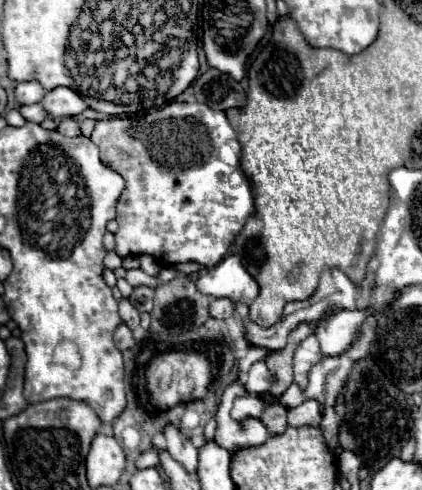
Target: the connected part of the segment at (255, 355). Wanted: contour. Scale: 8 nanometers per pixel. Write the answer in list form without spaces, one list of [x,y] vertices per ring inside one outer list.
[[[248,347],[246,353],[240,357],[240,371],[246,373],[256,361],[264,361],[272,351],[264,349],[264,347]]]

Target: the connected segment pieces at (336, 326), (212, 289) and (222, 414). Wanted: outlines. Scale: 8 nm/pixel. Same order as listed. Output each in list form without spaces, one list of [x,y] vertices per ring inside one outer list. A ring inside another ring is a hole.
[[[336,311],[332,315],[324,315],[316,327],[314,335],[320,341],[320,349],[324,355],[340,355],[340,351],[348,349],[348,343],[356,339],[360,323],[366,319],[368,311]]]
[[[226,255],[218,265],[200,273],[196,287],[210,297],[226,297],[232,301],[252,301],[258,295],[256,279],[244,269],[236,255]]]
[[[240,381],[228,385],[220,397],[218,411],[214,415],[218,429],[214,435],[214,443],[224,447],[230,455],[236,455],[240,449],[258,447],[267,440],[268,433],[261,420],[248,418],[248,423],[236,423],[230,417],[230,405],[236,397],[248,395]]]

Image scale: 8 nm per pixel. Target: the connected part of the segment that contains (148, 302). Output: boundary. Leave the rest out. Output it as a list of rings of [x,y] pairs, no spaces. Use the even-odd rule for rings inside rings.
[[[136,287],[134,293],[130,295],[132,305],[142,313],[142,311],[150,311],[152,309],[152,299],[154,299],[154,289],[152,287]]]

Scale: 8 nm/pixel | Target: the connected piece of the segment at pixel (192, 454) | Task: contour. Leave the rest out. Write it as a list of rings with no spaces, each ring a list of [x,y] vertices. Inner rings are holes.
[[[168,425],[164,429],[164,437],[166,437],[166,451],[172,455],[174,461],[178,461],[188,473],[196,473],[198,471],[198,449],[190,443],[188,437],[182,435],[180,429],[176,429],[174,425]]]

